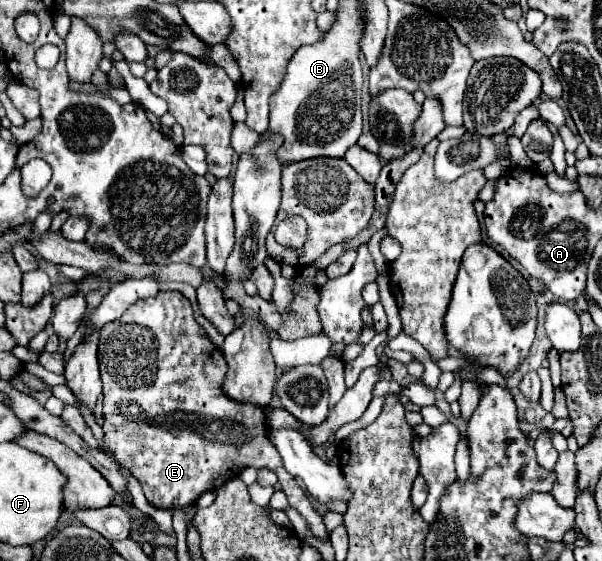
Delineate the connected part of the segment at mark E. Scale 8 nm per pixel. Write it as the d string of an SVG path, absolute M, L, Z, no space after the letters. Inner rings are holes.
M163 292L155 298L139 299L125 314L109 322L99 336L99 368L103 380L103 432L115 458L127 466L141 482L143 494L155 508L187 508L203 492L239 476L247 466L269 468L279 476L279 486L289 504L299 510L309 532L319 540L329 540L321 514L313 508L307 492L283 468L275 446L267 438L263 422L265 408L237 402L223 392L227 362L193 316L191 302L181 292Z

